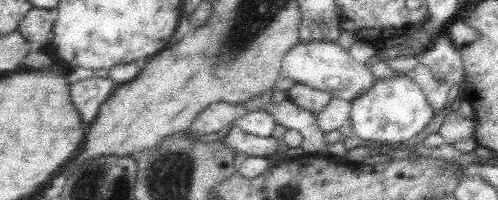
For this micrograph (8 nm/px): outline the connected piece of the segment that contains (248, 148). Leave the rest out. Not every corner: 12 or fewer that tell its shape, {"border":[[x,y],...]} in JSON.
{"border":[[233,126],[219,140],[246,156],[267,157],[277,140],[247,134]]}

